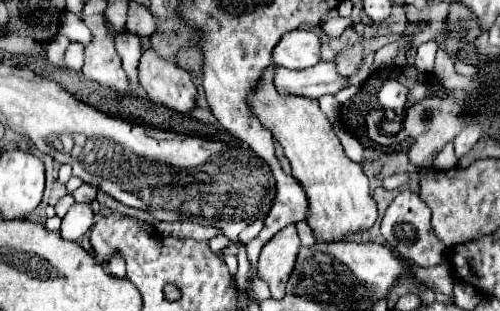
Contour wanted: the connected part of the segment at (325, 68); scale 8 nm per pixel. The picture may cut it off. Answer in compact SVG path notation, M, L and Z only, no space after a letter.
M320 62L306 70L288 70L280 68L276 70L274 82L278 92L282 94L302 94L308 98L320 98L324 94L336 94L346 86L360 86L368 80L372 74L372 66L360 64L352 74L342 76L336 70L334 62Z

